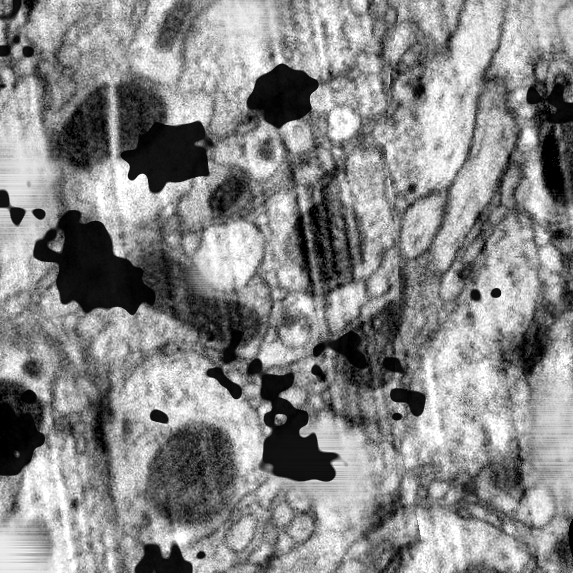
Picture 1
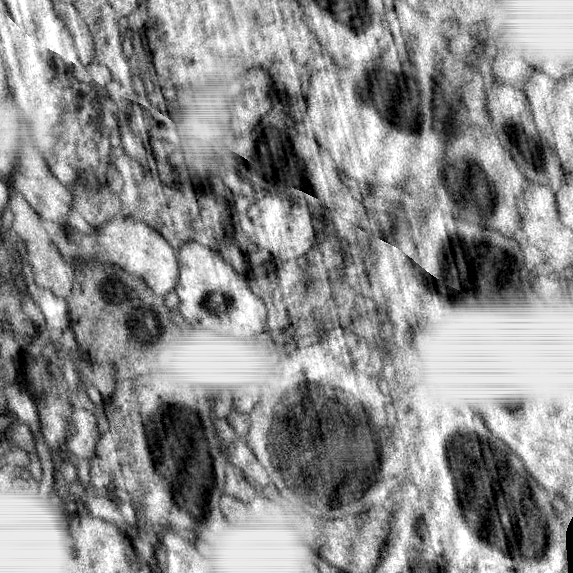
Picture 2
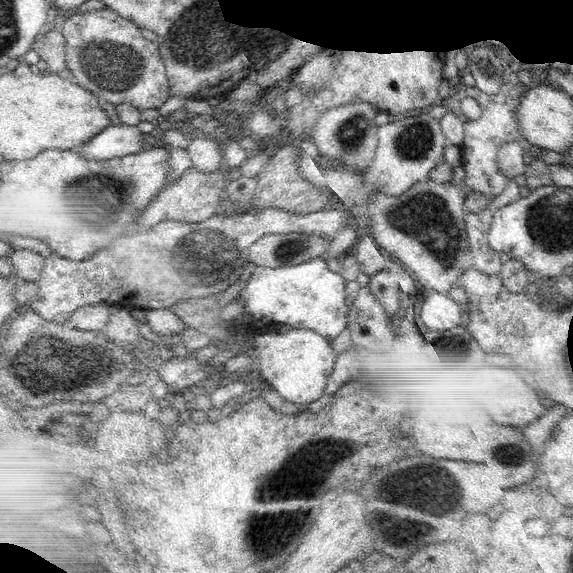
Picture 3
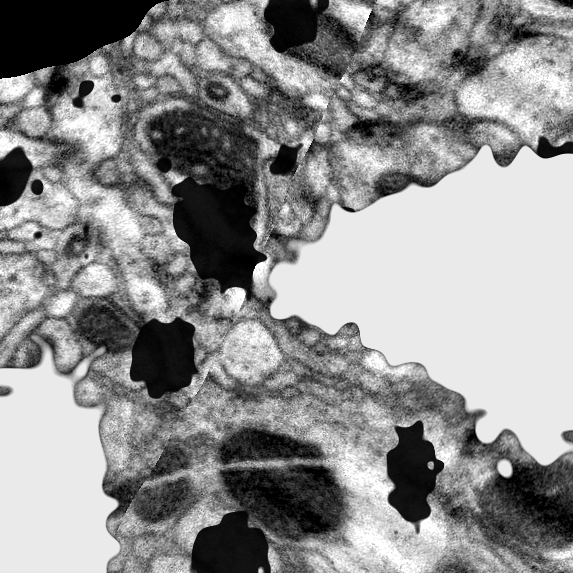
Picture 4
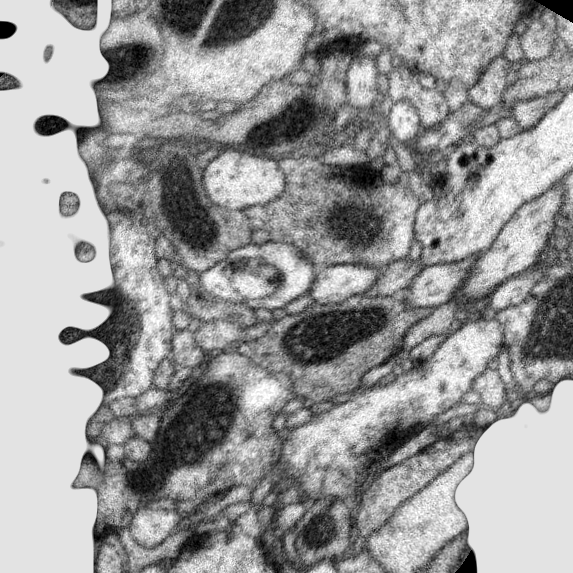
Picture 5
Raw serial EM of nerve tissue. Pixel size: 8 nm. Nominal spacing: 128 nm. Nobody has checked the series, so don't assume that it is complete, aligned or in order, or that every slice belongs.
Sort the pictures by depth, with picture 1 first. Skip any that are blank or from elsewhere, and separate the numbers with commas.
1, 5, 2, 4, 3

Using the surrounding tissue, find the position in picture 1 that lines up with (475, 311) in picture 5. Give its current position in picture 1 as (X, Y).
(493, 206)

